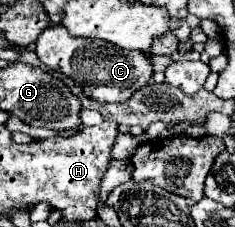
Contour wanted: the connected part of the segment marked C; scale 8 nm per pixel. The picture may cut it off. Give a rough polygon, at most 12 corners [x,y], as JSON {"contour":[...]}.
{"contour":[[62,24],[36,54],[88,98],[128,100],[154,74],[138,50],[72,38]]}

